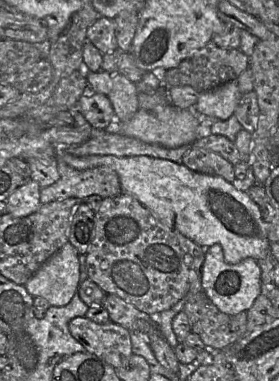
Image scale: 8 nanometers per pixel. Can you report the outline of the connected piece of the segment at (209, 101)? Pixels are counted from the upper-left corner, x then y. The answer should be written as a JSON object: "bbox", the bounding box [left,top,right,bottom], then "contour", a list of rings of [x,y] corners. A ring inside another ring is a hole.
{"bbox":[193,80,241,120],"contour":[[[232,80],[212,90],[200,92],[193,110],[201,117],[226,120],[235,113],[241,96],[237,80]]]}

